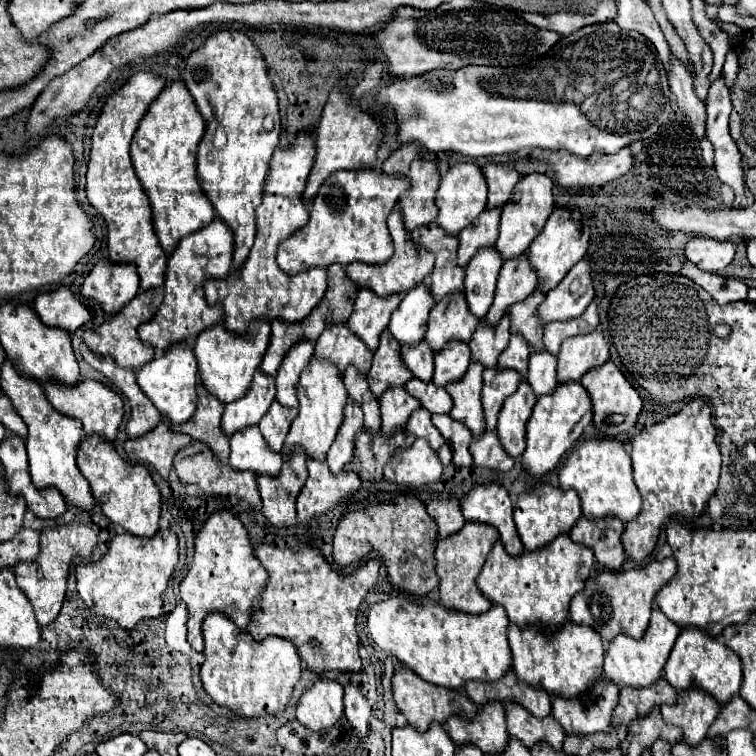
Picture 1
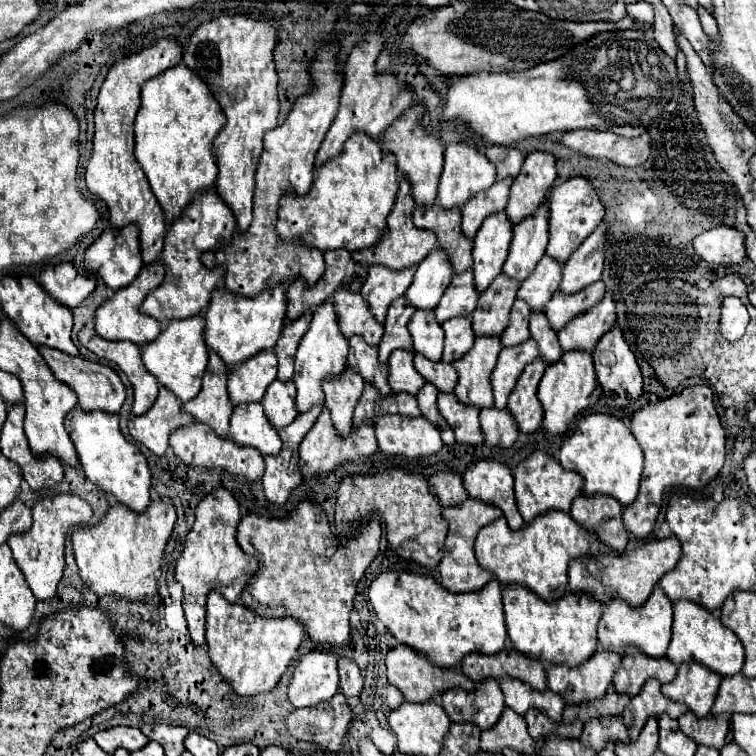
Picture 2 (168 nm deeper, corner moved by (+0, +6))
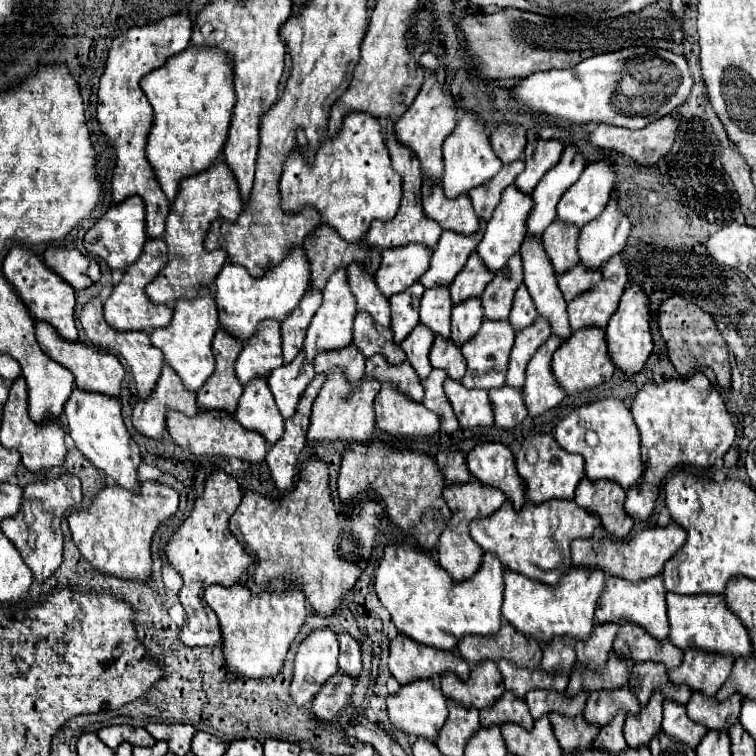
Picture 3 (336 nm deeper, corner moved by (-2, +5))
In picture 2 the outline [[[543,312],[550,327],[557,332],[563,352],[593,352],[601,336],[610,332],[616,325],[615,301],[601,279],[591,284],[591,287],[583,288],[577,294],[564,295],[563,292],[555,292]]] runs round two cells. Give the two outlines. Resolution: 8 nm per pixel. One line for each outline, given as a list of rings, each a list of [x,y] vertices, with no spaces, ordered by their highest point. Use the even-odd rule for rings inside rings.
[[[601,279],[595,284],[591,284],[591,287],[583,288],[577,294],[564,295],[563,292],[555,292],[543,309],[550,327],[558,333],[568,325],[568,322],[600,304],[605,292],[607,289]]]
[[[610,291],[600,304],[591,308],[584,315],[568,322],[558,331],[558,341],[563,352],[582,351],[593,352],[601,336],[610,332],[616,325],[615,301]]]

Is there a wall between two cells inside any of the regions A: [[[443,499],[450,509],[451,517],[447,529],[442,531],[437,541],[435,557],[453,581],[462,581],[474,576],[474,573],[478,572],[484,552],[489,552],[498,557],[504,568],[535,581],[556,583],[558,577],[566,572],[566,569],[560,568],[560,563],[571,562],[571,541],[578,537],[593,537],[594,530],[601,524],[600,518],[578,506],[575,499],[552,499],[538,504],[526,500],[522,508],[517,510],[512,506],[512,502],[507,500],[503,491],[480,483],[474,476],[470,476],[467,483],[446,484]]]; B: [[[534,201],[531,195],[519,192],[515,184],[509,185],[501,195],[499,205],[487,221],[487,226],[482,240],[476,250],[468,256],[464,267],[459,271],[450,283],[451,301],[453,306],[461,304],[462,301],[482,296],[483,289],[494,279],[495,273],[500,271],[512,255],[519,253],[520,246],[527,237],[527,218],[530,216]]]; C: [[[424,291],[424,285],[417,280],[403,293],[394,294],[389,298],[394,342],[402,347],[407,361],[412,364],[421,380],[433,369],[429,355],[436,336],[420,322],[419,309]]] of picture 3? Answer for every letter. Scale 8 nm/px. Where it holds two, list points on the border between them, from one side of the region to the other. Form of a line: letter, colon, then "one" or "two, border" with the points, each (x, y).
A: two, border (506, 499), (489, 515), (475, 518), (468, 526), (471, 538), (484, 551)
B: two, border (476, 250), (476, 254), (494, 273)
C: two, border (419, 321), (409, 333), (399, 344)

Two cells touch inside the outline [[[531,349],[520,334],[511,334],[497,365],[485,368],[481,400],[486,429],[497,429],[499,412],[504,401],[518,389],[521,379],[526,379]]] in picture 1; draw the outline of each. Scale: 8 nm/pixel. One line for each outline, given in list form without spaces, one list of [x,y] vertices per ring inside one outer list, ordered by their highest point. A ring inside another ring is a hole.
[[[511,334],[508,346],[498,357],[497,365],[504,369],[517,370],[521,379],[526,379],[530,353],[531,349],[525,338],[520,334]]]
[[[499,365],[484,369],[481,400],[486,429],[497,429],[504,401],[518,389],[520,382],[521,376],[517,370],[504,369]]]

